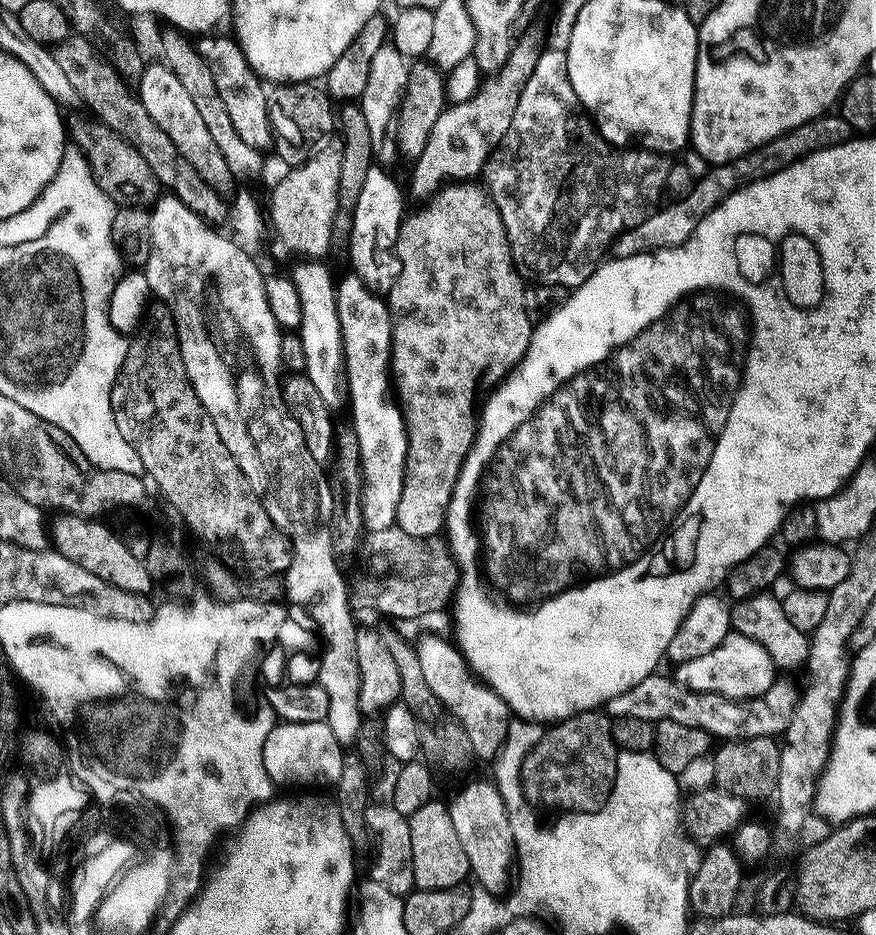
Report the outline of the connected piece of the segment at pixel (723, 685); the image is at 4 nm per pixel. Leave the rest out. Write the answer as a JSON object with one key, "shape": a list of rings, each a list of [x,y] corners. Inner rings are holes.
{"shape":[[[729,631],[728,637],[710,654],[702,654],[702,658],[690,658],[686,662],[675,665],[674,679],[683,688],[692,692],[713,692],[724,696],[728,700],[749,700],[770,690],[772,684],[777,683],[778,669],[775,662],[750,638]],[[676,671],[676,672],[675,672]]]}

